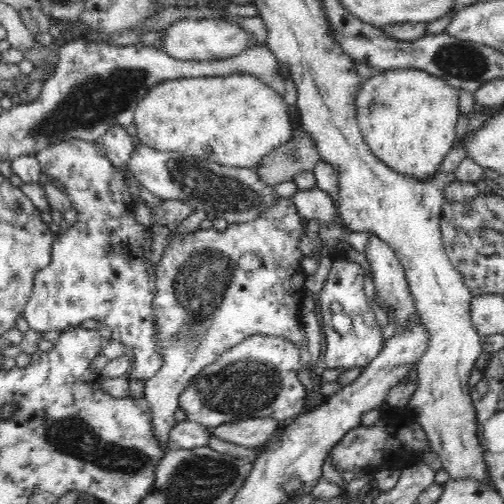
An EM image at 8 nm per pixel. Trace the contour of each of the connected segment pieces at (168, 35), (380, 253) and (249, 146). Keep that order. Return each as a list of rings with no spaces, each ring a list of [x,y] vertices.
[[[193,19],[178,22],[166,28],[162,40],[162,48],[166,54],[176,60],[184,61],[218,61],[240,55],[257,42],[252,34],[246,32],[238,24],[231,24],[222,19]]]
[[[371,234],[364,251],[369,261],[376,294],[393,310],[397,330],[406,329],[416,318],[416,305],[404,267],[389,244]]]
[[[233,73],[229,76],[206,76],[199,78],[178,78],[175,80],[166,80],[154,86],[137,104],[134,124],[136,125],[137,136],[141,140],[141,144],[157,150],[158,152],[174,151],[186,153],[200,159],[208,159],[209,161],[228,166],[243,169],[254,169],[255,166],[275,148],[281,144],[288,142],[298,133],[292,129],[290,121],[289,105],[282,99],[270,86],[267,86],[262,80],[256,76],[242,75]]]

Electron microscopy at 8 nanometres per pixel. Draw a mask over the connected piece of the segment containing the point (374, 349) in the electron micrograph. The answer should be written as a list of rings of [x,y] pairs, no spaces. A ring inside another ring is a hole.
[[[335,250],[336,258],[328,273],[324,286],[318,292],[320,310],[322,312],[322,326],[326,336],[326,352],[324,352],[324,362],[326,368],[337,368],[340,374],[350,368],[364,368],[372,362],[382,350],[382,330],[377,322],[382,314],[376,305],[370,301],[364,293],[364,269],[360,264],[346,259],[344,252]],[[336,310],[342,310],[352,320],[352,328],[346,334],[338,334],[334,330],[332,314]]]

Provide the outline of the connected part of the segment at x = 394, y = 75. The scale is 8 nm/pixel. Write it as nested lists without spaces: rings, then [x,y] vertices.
[[[415,69],[378,71],[373,78],[362,82],[357,93],[357,124],[370,151],[393,171],[420,180],[436,175],[443,158],[456,142],[456,123],[460,113],[459,92],[446,81],[428,72]]]

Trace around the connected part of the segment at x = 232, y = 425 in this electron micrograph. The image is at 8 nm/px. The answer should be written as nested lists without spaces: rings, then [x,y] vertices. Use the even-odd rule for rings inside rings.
[[[276,417],[247,418],[216,426],[211,430],[211,434],[226,442],[256,449],[272,440],[281,425],[283,423],[276,420]]]

